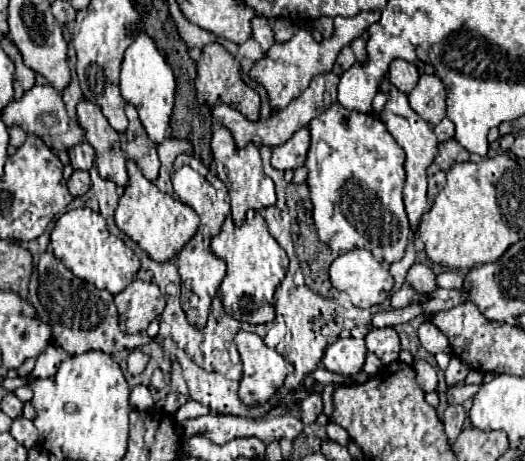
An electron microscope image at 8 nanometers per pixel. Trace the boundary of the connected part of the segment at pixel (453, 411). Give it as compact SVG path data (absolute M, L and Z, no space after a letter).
M448 405L448 407L446 407L444 417L442 417L442 423L444 423L444 431L446 431L446 437L448 437L450 445L454 443L454 439L456 439L458 433L462 431L464 419L466 419L466 413L464 413L462 405Z

